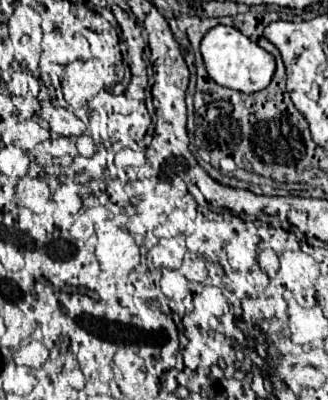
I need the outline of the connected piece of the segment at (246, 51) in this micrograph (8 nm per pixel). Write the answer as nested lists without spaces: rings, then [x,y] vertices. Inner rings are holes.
[[[219,24],[219,26],[211,28],[201,40],[201,56],[205,60],[205,68],[207,68],[209,76],[219,86],[239,90],[245,94],[267,88],[273,78],[273,72],[275,72],[275,58],[267,50],[263,50],[255,42],[251,42],[247,36],[243,36],[233,26]]]

